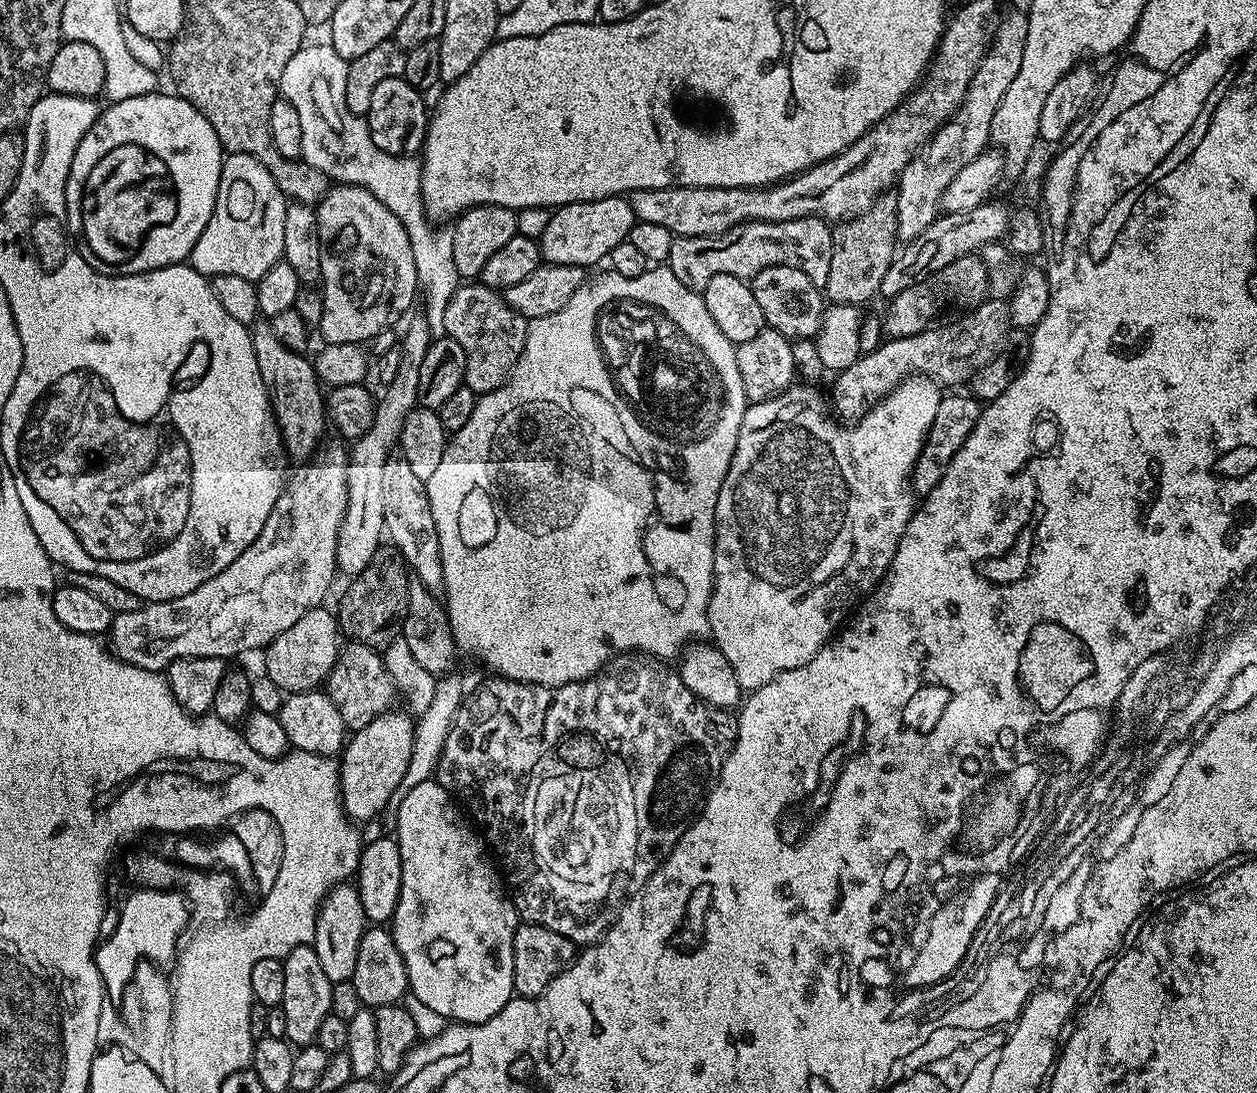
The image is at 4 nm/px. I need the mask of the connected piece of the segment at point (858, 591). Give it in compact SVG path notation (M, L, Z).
M909 374L855 422L837 422L826 407L825 397L823 400L816 388L818 387L808 382L796 382L768 400L757 404L749 403L738 430L734 458L730 458L730 470L726 470L722 490L718 490L718 506L714 510L714 578L708 603L708 630L711 643L722 650L722 654L726 654L726 662L730 662L734 669L734 678L738 678L740 687L744 690L761 688L786 670L806 666L806 662L810 662L810 658L814 658L819 648L829 643L845 623L844 607L848 603L852 603L852 606L859 605L872 595L877 584L883 580L914 511L914 493L910 487L912 472L942 399L941 385L931 376Z

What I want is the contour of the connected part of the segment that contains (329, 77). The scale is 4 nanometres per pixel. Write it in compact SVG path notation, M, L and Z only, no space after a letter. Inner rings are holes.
M331 43L310 44L300 47L294 54L294 58L286 62L282 81L283 99L288 100L294 106L294 110L298 110L298 119L302 122L302 158L310 166L314 166L314 170L322 170L322 174L326 174L329 181L337 185L353 184L365 188L374 198L378 198L378 202L382 202L382 206L386 206L386 210L390 210L390 214L398 218L398 222L402 222L410 238L410 250L414 250L416 283L422 300L424 296L422 314L433 334L443 333L446 302L450 302L450 298L456 293L461 278L454 266L451 231L432 232L433 225L425 213L420 193L420 160L410 156L386 154L378 150L378 146L374 146L367 119L354 115L346 106L346 74L349 61L341 58L332 48Z

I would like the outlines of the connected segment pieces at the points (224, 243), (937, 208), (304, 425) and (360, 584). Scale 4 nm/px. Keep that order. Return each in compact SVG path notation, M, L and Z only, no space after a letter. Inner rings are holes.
M234 152L224 157L222 174L218 182L218 194L214 214L210 214L210 222L206 222L206 230L202 230L202 238L194 242L194 250L190 263L194 270L198 270L206 277L221 276L222 274L238 274L238 278L257 280L274 266L284 255L282 238L286 227L286 210L289 201L278 190L278 182L270 178L270 170L258 162L250 154Z
M1024 10L1012 12L1005 20L1003 17L999 21L996 35L970 82L970 90L966 90L962 106L932 135L932 139L900 175L896 188L896 217L899 222L897 237L901 241L914 239L936 220L941 211L941 194L946 186L950 186L962 166L974 162L974 158L978 158L989 147L994 114L997 113L998 106L1002 106L1002 98L1006 98L1006 90L1010 87L1010 82L1018 78L1018 70L1022 66L1027 29L1028 13Z
M257 322L251 325L250 335L254 354L258 358L258 374L262 374L262 382L268 391L285 453L291 459L293 456L296 462L307 461L321 447L324 424L326 428L326 396L320 377L316 375L316 365L307 355L286 350L286 346L282 346L274 335L271 323Z
M381 546L370 558L370 566L362 570L357 576L347 581L348 589L340 600L340 612L338 611L338 623L340 631L349 641L364 644L368 648L383 650L390 642L394 642L403 630L404 620L407 617L408 583L410 573L408 564L402 558L402 554L391 546Z

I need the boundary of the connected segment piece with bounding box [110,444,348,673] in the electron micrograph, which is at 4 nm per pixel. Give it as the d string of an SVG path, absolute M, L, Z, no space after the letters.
M332 444L321 447L307 462L301 463L296 473L284 485L274 510L262 526L262 534L222 574L202 582L198 590L173 600L157 600L145 603L138 610L118 612L113 615L110 637L111 651L120 660L145 668L151 672L163 673L176 660L191 656L198 658L229 658L239 652L252 652L255 648L267 649L282 630L290 630L302 614L325 603L324 595L332 588L332 579L338 576L336 547L338 532L346 514L348 490L346 470L348 452Z

